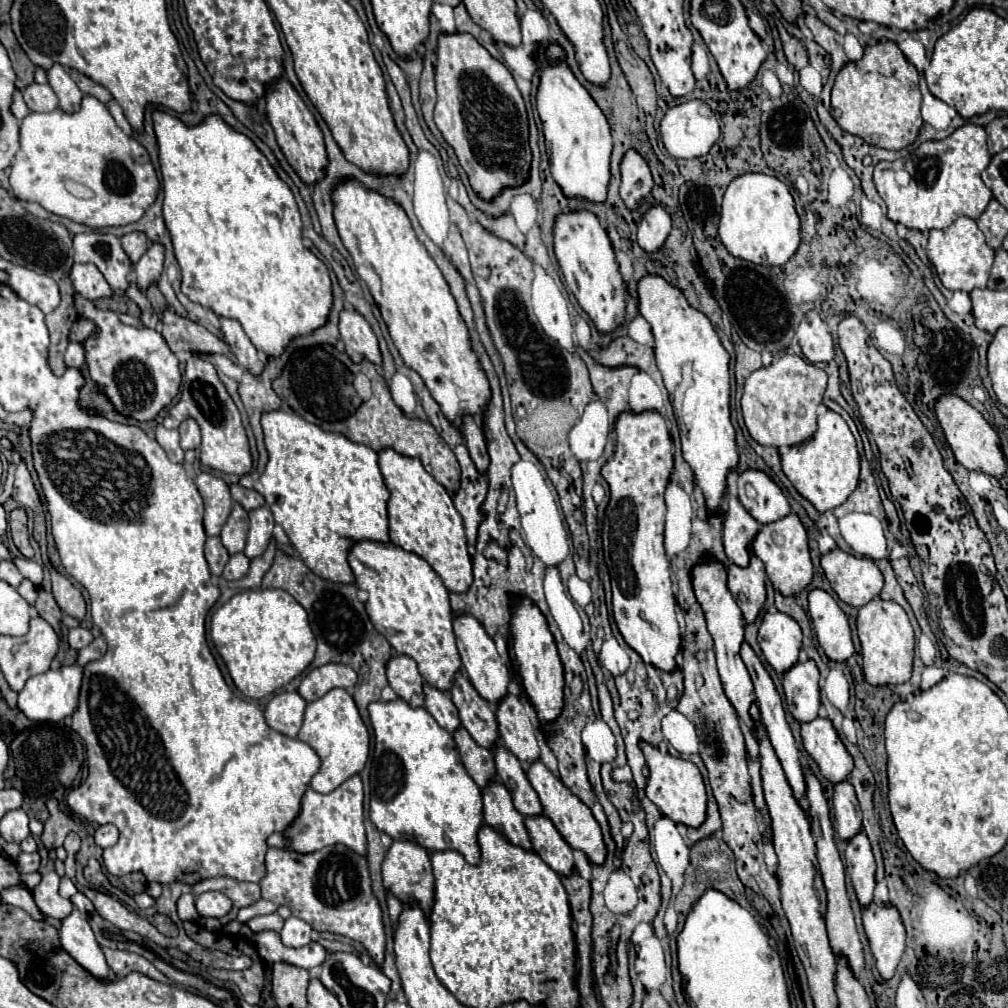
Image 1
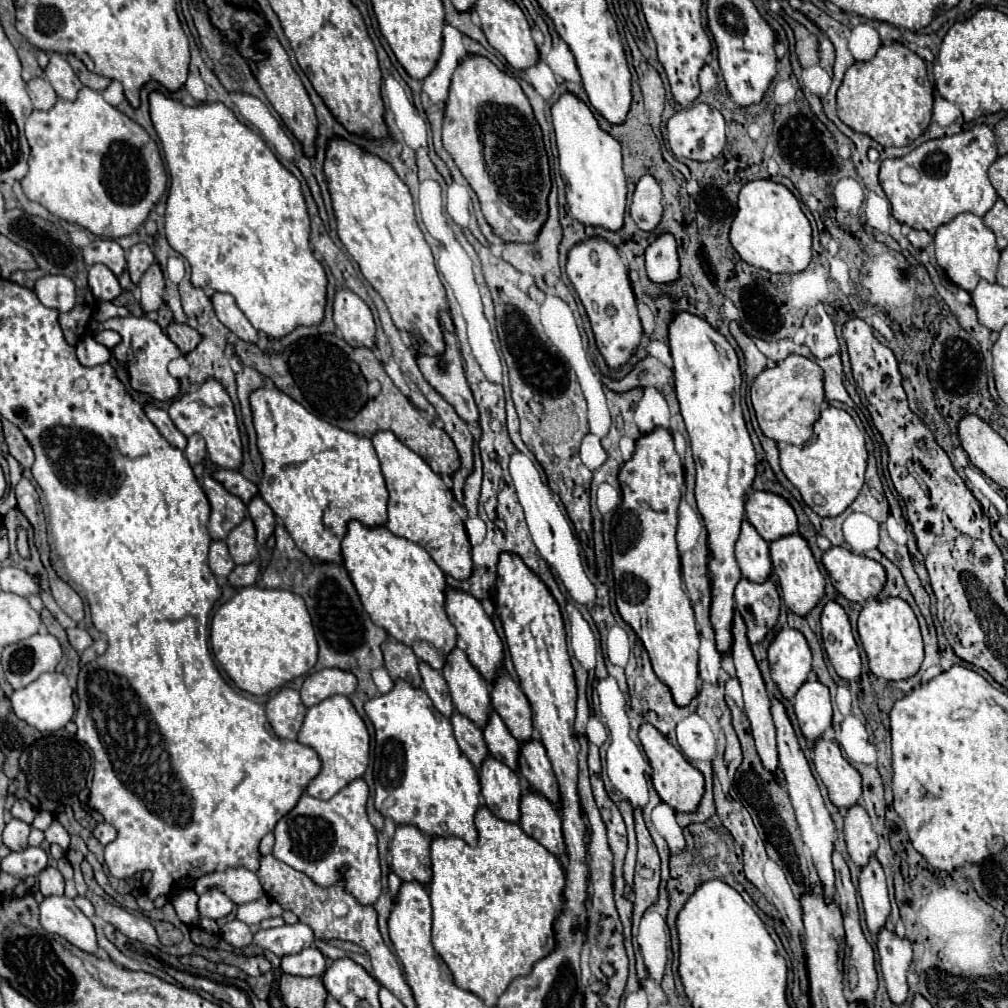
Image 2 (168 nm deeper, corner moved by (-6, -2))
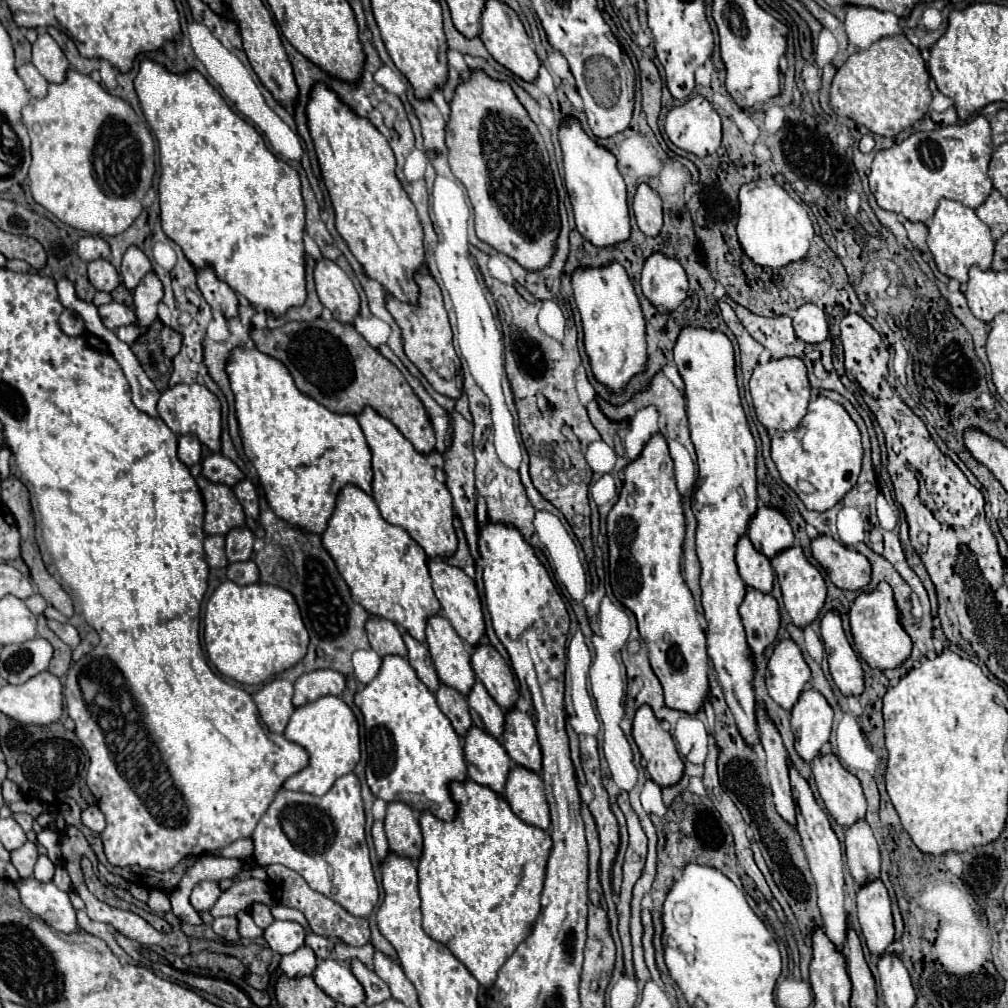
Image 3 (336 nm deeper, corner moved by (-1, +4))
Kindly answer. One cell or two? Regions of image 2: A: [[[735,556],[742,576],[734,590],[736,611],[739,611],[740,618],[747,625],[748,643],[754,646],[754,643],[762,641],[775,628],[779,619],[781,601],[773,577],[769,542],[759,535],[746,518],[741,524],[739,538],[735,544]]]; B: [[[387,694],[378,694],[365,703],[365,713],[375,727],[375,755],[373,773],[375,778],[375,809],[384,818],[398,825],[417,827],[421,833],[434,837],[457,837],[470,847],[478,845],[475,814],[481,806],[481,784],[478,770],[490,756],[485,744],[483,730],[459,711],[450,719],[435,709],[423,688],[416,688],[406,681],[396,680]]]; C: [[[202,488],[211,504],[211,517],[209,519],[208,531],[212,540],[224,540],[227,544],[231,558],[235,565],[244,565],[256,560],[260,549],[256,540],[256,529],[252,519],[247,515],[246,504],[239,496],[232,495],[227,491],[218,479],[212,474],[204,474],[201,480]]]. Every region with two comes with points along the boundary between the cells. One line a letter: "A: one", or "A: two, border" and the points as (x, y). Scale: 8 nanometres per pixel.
A: two, border (772, 576), (770, 575), (763, 582), (742, 578)
B: two, border (450, 719), (456, 743), (461, 752), (477, 770)
C: two, border (247, 515), (226, 535), (224, 540)

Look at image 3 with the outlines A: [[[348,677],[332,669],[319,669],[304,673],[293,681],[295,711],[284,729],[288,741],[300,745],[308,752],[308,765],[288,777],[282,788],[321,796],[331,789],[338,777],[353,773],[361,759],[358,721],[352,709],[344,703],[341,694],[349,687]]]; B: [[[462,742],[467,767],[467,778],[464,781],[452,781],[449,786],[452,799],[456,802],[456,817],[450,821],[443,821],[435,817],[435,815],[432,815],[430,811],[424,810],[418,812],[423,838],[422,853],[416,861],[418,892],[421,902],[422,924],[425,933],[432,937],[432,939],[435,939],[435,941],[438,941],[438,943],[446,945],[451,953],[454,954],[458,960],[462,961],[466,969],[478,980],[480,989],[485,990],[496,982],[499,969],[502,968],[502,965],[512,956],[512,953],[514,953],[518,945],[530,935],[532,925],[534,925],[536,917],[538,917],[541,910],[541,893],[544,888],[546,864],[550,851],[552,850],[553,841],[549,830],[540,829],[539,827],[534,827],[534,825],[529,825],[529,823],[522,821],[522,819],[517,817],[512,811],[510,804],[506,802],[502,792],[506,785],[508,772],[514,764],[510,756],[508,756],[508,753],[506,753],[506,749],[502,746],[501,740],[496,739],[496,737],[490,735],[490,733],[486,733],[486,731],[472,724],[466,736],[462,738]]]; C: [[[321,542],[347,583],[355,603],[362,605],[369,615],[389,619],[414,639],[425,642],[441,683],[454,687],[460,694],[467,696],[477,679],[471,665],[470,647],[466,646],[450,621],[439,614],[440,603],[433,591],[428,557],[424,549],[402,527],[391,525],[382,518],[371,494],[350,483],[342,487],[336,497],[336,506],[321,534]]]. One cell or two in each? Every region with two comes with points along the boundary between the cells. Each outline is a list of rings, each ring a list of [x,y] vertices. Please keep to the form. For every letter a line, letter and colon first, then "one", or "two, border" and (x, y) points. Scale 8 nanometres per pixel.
A: two, border (340, 696), (334, 694), (320, 696), (295, 708)
B: two, border (467, 778), (469, 777), (479, 784), (485, 784), (501, 793)
C: two, border (438, 614), (433, 614), (426, 622), (424, 629), (425, 641)

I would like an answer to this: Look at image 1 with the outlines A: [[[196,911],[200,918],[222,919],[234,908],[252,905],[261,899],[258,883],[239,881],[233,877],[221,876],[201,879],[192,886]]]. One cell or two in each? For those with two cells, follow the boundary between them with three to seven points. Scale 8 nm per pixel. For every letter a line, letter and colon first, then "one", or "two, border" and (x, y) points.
A: two, border (196, 896), (207, 890), (220, 890), (231, 901), (232, 905)

